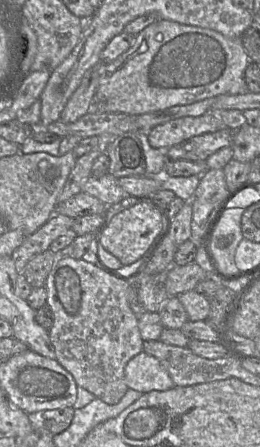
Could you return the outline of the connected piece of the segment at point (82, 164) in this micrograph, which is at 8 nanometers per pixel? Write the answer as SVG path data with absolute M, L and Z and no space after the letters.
M104 133L98 136L98 145L88 154L77 158L75 166L71 170L62 192L58 197L58 203L64 202L72 196L82 192L82 187L91 176L94 161L103 153L106 153L108 145L117 137Z

